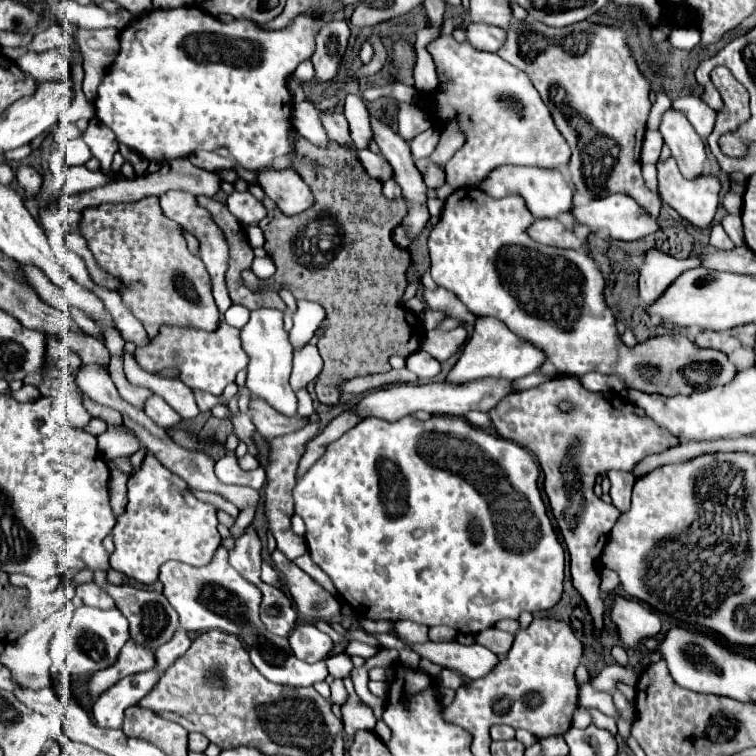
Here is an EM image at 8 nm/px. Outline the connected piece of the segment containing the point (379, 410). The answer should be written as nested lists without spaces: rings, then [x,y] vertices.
[[[477,379],[477,381],[469,381],[469,383],[449,383],[449,381],[433,381],[433,383],[425,383],[425,385],[393,385],[389,389],[377,389],[371,391],[363,397],[363,401],[357,405],[357,413],[361,417],[381,417],[381,419],[389,419],[389,421],[397,421],[405,415],[411,415],[415,411],[427,411],[431,415],[457,415],[457,417],[465,417],[469,411],[489,411],[491,407],[495,407],[503,397],[511,395],[513,389],[513,381],[507,379]]]

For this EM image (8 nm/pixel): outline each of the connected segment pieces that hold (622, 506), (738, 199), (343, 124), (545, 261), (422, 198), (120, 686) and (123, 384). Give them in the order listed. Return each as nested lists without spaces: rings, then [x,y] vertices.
[[[609,471],[609,481],[611,481],[611,499],[613,505],[625,513],[631,505],[631,489],[635,483],[635,477],[631,472]]]
[[[729,191],[729,193],[723,197],[723,207],[725,207],[727,213],[735,213],[735,215],[739,215],[741,209],[743,209],[743,195]]]
[[[327,113],[327,115],[321,115],[321,121],[323,121],[323,127],[325,127],[329,139],[337,141],[343,147],[349,147],[355,153],[355,157],[357,157],[357,147],[353,145],[351,137],[349,137],[347,119],[341,113]]]
[[[463,187],[463,189],[457,189],[453,191],[453,195],[447,197],[445,201],[445,209],[441,213],[441,221],[433,227],[431,235],[429,235],[429,253],[431,253],[431,277],[437,285],[453,291],[457,295],[457,299],[477,317],[497,317],[497,319],[503,319],[507,323],[507,327],[511,327],[513,331],[519,331],[525,339],[531,339],[531,343],[535,343],[537,347],[543,347],[547,359],[557,367],[559,373],[563,375],[585,375],[589,371],[599,371],[599,373],[605,373],[605,375],[619,375],[625,379],[627,387],[629,389],[637,389],[637,391],[643,391],[643,393],[659,393],[659,395],[691,395],[695,389],[697,391],[705,391],[705,389],[711,389],[715,385],[725,385],[729,383],[733,377],[735,377],[735,365],[729,361],[727,355],[723,355],[721,351],[715,351],[715,349],[699,349],[695,343],[691,343],[687,337],[683,335],[663,335],[663,337],[653,337],[653,339],[647,339],[645,343],[637,343],[637,347],[627,347],[617,329],[615,329],[615,319],[613,319],[613,313],[609,309],[609,305],[605,303],[605,297],[603,297],[603,289],[605,289],[605,283],[603,283],[603,275],[597,267],[597,263],[583,251],[573,251],[573,249],[557,249],[557,247],[547,247],[547,245],[541,245],[537,241],[533,241],[529,235],[527,235],[527,227],[529,227],[529,209],[525,205],[525,201],[521,199],[521,195],[507,195],[507,197],[501,197],[501,199],[491,199],[487,193],[483,193],[479,187]]]
[[[369,115],[369,121],[371,121],[371,129],[373,129],[373,137],[375,137],[375,143],[379,145],[381,149],[381,155],[389,161],[389,165],[393,167],[393,173],[395,173],[395,181],[401,185],[403,189],[403,197],[407,199],[409,203],[409,215],[405,215],[405,219],[401,221],[403,227],[407,227],[407,231],[411,231],[411,239],[417,239],[417,235],[423,231],[425,223],[429,221],[429,213],[427,213],[427,207],[425,207],[425,201],[427,201],[427,185],[423,183],[423,177],[419,173],[419,169],[415,167],[415,161],[411,157],[411,151],[409,151],[409,143],[399,135],[395,133],[387,123],[383,123],[379,117],[375,115]]]
[[[151,669],[117,681],[95,701],[93,705],[95,723],[99,723],[99,727],[121,727],[125,709],[137,705],[145,695],[149,695],[161,677],[163,673]]]
[[[121,371],[111,373],[111,379],[113,379],[113,383],[115,383],[117,391],[121,393],[121,397],[123,397],[125,401],[129,401],[131,405],[135,405],[135,407],[143,409],[143,403],[145,403],[145,399],[147,399],[147,395],[151,395],[151,391],[149,391],[149,389],[139,389],[139,387],[131,385],[131,383],[127,381],[125,373],[121,373]]]

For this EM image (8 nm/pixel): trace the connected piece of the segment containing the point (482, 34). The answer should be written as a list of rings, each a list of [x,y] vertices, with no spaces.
[[[471,23],[467,27],[467,41],[481,51],[489,51],[489,53],[497,53],[503,43],[507,39],[505,29],[501,27],[491,27],[491,25],[481,25],[481,23]]]

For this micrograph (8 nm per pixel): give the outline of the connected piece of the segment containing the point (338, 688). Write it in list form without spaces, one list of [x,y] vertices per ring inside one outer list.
[[[335,679],[335,683],[331,685],[331,703],[335,703],[335,705],[343,705],[345,701],[347,701],[347,691],[345,691],[345,685],[343,685],[343,681],[341,679]]]

